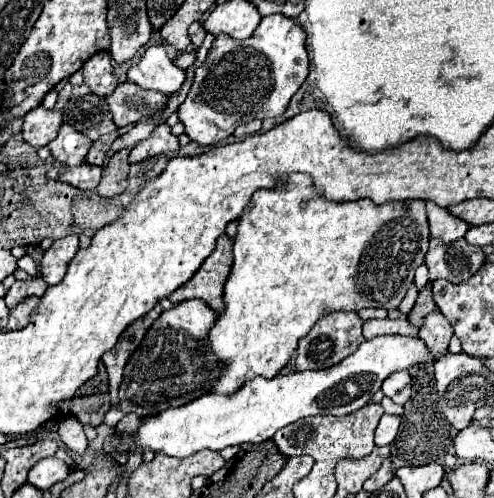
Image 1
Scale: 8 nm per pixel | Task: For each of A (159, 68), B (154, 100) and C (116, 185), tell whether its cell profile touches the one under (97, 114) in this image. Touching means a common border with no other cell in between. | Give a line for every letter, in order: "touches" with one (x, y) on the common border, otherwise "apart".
A: apart
B: touches (110, 113)
C: apart

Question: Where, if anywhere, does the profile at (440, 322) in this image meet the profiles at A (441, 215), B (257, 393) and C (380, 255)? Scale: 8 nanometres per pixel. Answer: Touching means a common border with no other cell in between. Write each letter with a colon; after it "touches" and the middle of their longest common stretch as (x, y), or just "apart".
A: apart
B: touches (427, 346)
C: apart

